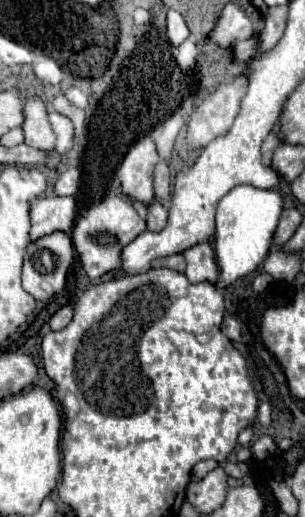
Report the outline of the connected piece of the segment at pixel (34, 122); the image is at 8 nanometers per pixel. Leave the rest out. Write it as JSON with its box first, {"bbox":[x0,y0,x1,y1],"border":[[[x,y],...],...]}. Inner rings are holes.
{"bbox":[25,97,57,151],"border":[[[27,97],[25,99],[25,143],[39,151],[55,151],[57,135],[53,133],[49,121],[45,103],[39,97]]]}

